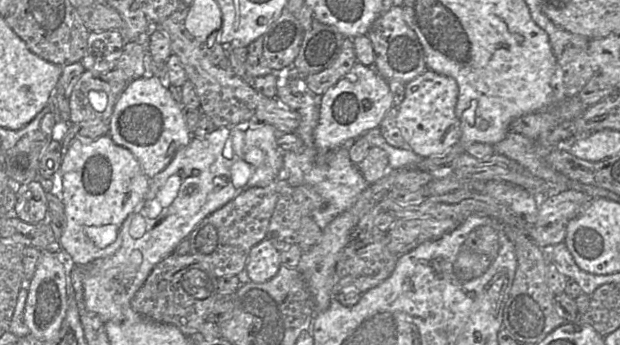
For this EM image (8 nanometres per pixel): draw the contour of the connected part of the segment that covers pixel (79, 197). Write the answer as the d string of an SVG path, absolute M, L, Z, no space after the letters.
M109 134L97 139L73 138L62 157L62 203L66 226L59 238L75 265L114 254L121 245L120 227L143 200L149 178L130 150L119 146Z

